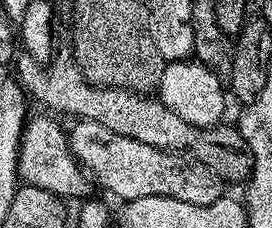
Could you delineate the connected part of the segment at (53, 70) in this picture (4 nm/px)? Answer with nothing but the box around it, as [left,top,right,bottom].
[16,53,254,185]

